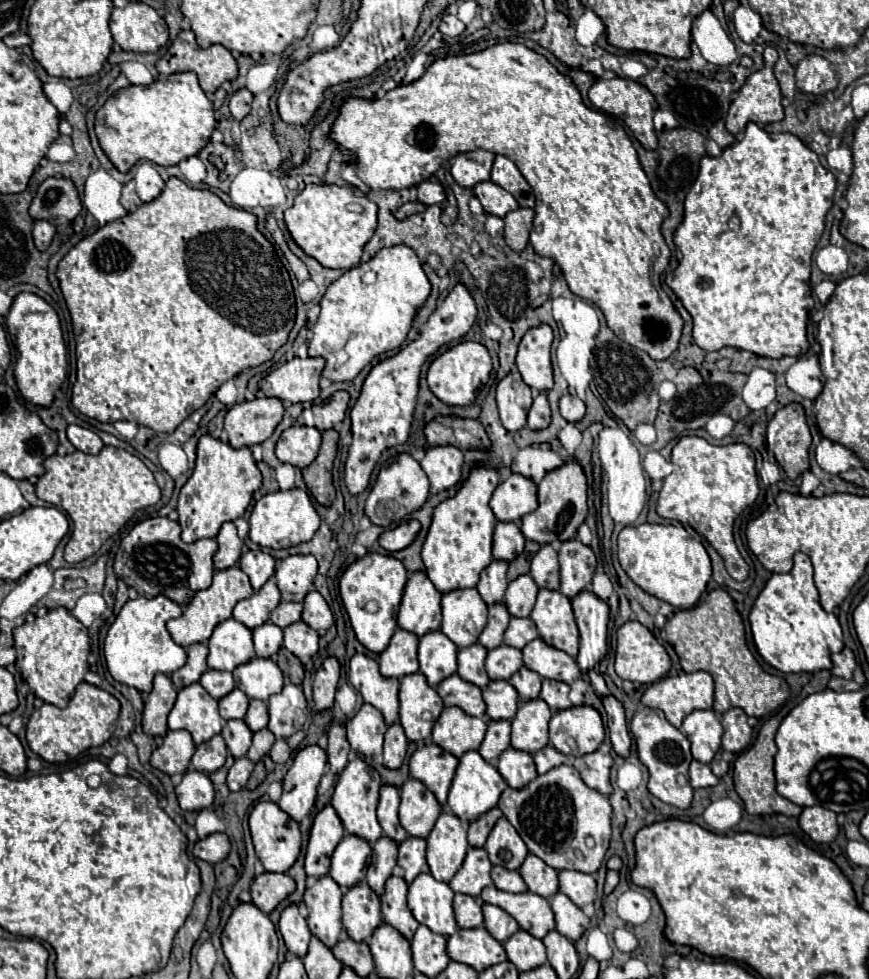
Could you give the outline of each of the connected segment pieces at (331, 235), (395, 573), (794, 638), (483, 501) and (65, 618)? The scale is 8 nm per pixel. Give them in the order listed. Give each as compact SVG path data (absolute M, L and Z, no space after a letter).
M308 184L301 194L296 196L294 206L284 212L286 226L294 238L294 242L312 258L316 258L326 268L352 268L360 262L362 250L366 242L376 232L376 212L378 206L362 196L360 192L354 192L346 186L330 186L330 184Z
M370 552L366 558L360 558L354 564L350 564L340 578L340 596L350 616L352 630L358 642L374 654L384 652L390 644L390 638L396 630L394 616L398 614L406 580L408 580L408 570L402 566L400 560L376 552Z
M804 552L794 554L792 572L772 574L766 582L752 606L750 626L760 656L780 672L830 670L830 654L844 648L840 622L820 606L820 596L812 576L812 562Z
M478 466L470 472L464 486L454 498L448 498L434 510L432 526L422 546L422 562L432 584L448 594L458 588L474 588L480 580L480 572L492 562L492 534L496 528L496 516L488 502L498 486L498 470Z
M54 608L46 616L14 628L14 648L18 654L16 666L30 690L44 702L64 708L88 672L88 628L66 608Z

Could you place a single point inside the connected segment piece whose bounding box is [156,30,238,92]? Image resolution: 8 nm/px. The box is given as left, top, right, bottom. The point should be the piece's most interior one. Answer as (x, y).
(215, 65)

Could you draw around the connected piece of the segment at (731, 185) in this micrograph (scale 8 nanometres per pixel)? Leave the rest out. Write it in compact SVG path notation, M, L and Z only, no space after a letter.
M750 122L746 126L744 138L740 142L736 142L734 146L726 148L722 152L722 156L718 156L718 158L704 156L702 158L698 178L684 200L684 220L674 234L674 242L680 248L680 252L684 254L684 258L680 260L678 268L672 274L668 274L664 280L672 288L672 292L680 298L684 308L690 312L690 316L694 320L694 340L702 350L720 350L724 346L734 346L734 348L750 350L750 352L754 352L758 356L766 356L766 358L800 356L800 354L808 352L810 346L806 340L806 322L808 322L808 312L814 306L814 302L810 298L810 286L808 286L810 268L812 268L810 264L812 264L812 252L818 244L818 238L824 232L826 214L832 208L834 190L836 190L834 174L820 164L818 156L814 152L810 152L810 148L806 148L802 144L802 140L798 140L796 136L790 136L790 134L768 134L766 130L758 128L754 122Z

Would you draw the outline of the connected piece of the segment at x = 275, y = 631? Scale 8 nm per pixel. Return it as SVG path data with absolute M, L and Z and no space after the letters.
M262 624L252 630L254 634L254 644L256 644L256 654L260 658L274 658L278 650L282 648L282 630L276 624Z

